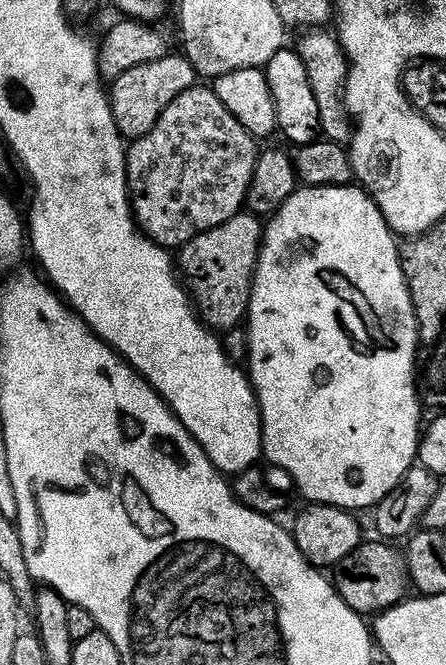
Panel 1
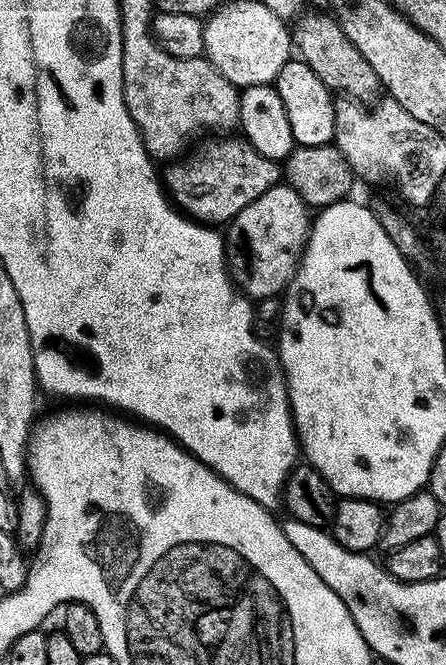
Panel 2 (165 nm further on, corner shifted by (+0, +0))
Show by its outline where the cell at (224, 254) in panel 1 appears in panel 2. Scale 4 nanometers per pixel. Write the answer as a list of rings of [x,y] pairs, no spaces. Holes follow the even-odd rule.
[[[287,182],[276,184],[255,198],[226,224],[226,259],[233,284],[253,302],[268,300],[271,296],[279,297],[294,278],[298,257],[308,244],[308,231],[312,229],[312,222],[307,202]]]

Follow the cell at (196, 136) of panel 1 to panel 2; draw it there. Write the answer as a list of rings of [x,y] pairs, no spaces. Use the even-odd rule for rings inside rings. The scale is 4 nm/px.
[[[242,138],[210,139],[183,166],[180,162],[169,165],[164,173],[164,185],[173,203],[185,215],[200,223],[226,224],[259,195],[281,183],[283,169],[277,161],[258,155]]]

